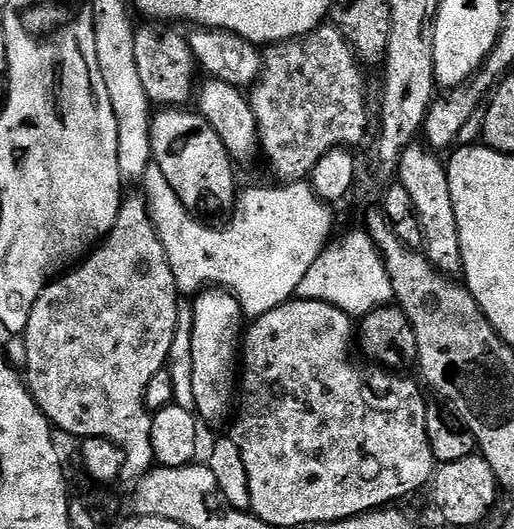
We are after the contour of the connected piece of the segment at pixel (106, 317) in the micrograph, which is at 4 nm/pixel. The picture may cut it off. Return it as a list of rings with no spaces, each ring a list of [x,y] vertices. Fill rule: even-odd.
[[[138,194],[132,196],[131,199],[130,196],[123,198],[122,207],[109,228],[106,238],[81,260],[80,265],[67,270],[65,274],[55,278],[46,286],[40,293],[40,297],[32,305],[28,317],[24,336],[24,342],[26,342],[24,378],[30,388],[30,394],[38,403],[38,408],[46,414],[46,418],[59,432],[62,430],[67,431],[70,435],[78,435],[79,440],[107,439],[112,441],[119,452],[122,450],[122,475],[124,478],[130,479],[129,481],[137,481],[142,476],[150,474],[156,463],[152,445],[152,413],[144,405],[144,389],[148,389],[148,381],[152,381],[152,377],[156,377],[156,373],[160,373],[167,366],[172,341],[176,337],[179,302],[180,292],[176,285],[176,277],[172,277],[172,265],[168,265],[164,245],[156,233],[154,222],[150,220],[150,209],[146,205],[146,200],[141,194]]]

